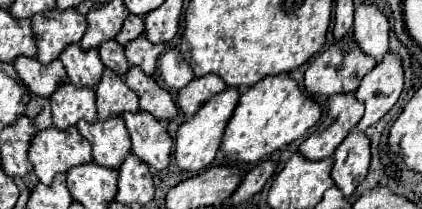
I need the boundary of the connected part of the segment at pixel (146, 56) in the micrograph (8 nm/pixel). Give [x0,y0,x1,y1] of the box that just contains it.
[126,33,164,75]

